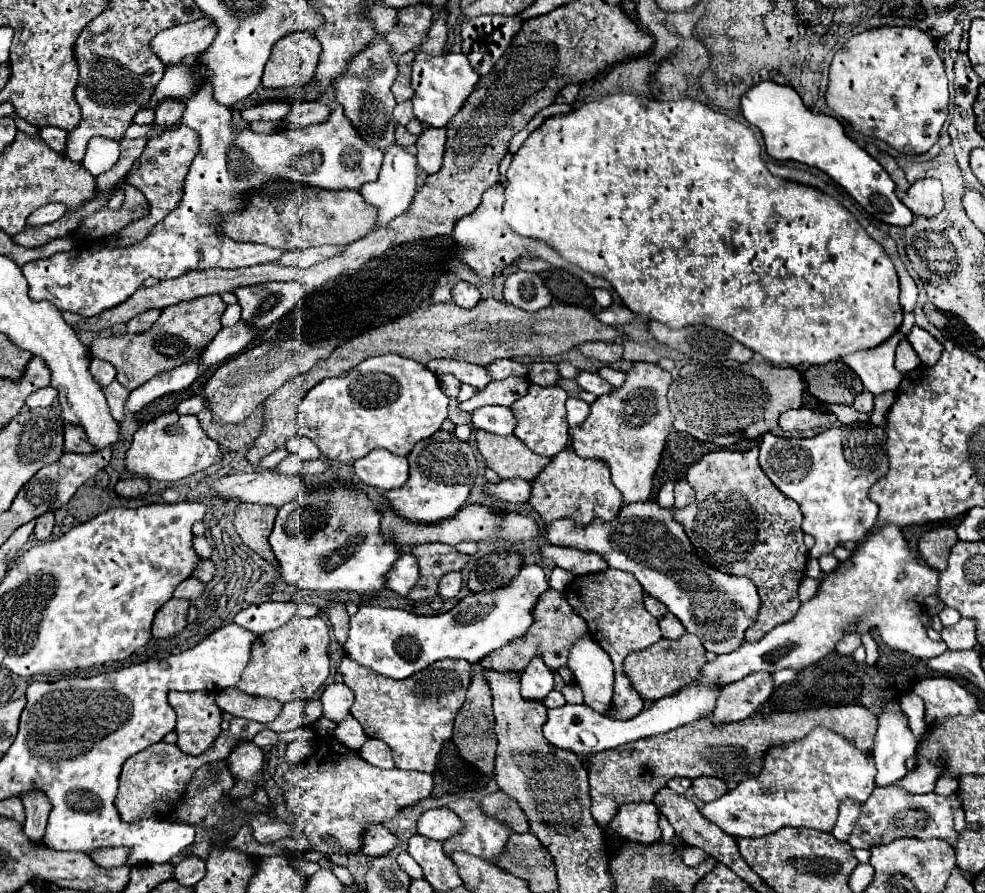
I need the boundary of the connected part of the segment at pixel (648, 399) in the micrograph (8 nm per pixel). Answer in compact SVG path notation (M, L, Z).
M632 362L632 368L626 372L626 382L614 388L614 392L598 396L590 404L588 418L580 426L570 428L572 448L578 456L608 462L612 482L622 492L624 504L646 502L650 498L652 476L674 422L666 398L670 382L670 372L658 364Z

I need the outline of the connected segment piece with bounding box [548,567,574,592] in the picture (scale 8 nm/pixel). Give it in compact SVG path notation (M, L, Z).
M555 567L551 573L548 584L549 587L562 592L566 590L566 584L570 584L570 580L574 580L574 578L570 576L570 572L562 572L560 568Z

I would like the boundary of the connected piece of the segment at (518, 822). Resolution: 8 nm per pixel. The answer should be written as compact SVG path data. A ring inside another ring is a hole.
M502 790L484 796L480 802L480 808L486 816L492 816L500 822L506 822L512 828L512 832L518 832L518 834L528 832L526 816L522 816L522 810L518 808L518 804L508 800L508 796Z

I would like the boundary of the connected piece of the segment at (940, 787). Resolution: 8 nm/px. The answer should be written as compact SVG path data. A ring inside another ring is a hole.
M942 776L936 784L938 794L950 794L950 792L956 792L956 790L958 790L958 782L954 778L948 778L948 776Z

